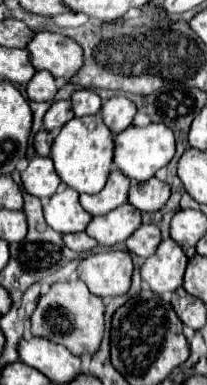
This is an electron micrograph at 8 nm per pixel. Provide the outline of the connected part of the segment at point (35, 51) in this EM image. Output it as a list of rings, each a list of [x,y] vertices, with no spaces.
[[[49,30],[37,32],[31,38],[27,52],[35,70],[47,70],[55,78],[69,80],[83,64],[81,46],[71,38]]]

